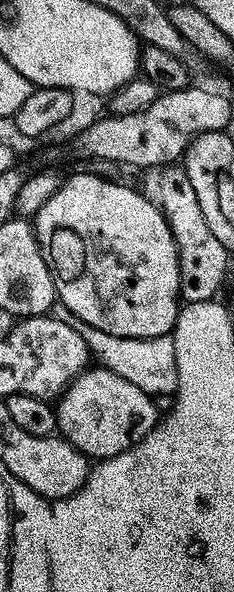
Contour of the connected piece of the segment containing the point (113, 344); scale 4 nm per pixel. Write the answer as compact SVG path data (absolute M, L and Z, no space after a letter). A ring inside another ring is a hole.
M70 317L67 320L70 328L82 337L91 351L91 358L105 371L113 371L122 381L130 381L130 385L142 389L142 393L153 397L160 395L175 396L178 387L178 353L174 349L172 335L154 337L153 339L127 339L114 337L110 333L102 333L86 321Z

